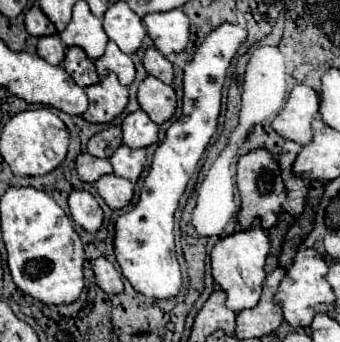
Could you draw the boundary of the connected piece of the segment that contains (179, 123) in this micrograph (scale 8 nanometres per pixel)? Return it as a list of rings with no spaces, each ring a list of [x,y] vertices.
[[[224,22],[206,36],[206,40],[194,52],[192,60],[184,66],[182,116],[166,130],[164,140],[156,148],[136,208],[116,220],[116,260],[134,290],[144,296],[162,300],[172,298],[180,292],[182,274],[174,256],[174,212],[192,172],[200,162],[200,156],[204,154],[212,134],[216,132],[226,70],[244,40],[246,30],[242,26]]]

